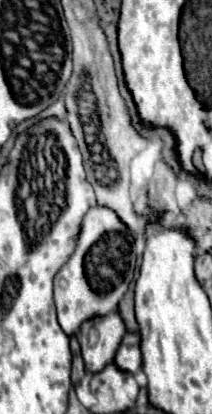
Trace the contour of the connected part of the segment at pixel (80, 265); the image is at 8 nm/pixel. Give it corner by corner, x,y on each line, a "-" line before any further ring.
94,205
84,215
74,253
68,257
54,279
58,323
66,335
78,333
80,325
86,319
94,315
108,315
118,307
122,295
128,289
128,283
134,277
136,255
132,253
132,243
132,231
110,207

